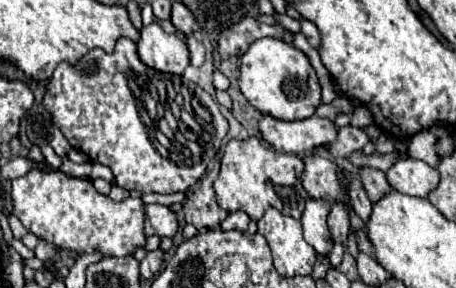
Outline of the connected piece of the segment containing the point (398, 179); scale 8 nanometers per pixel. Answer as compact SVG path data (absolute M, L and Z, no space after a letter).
M398 160L388 172L388 182L394 190L408 196L428 196L430 190L438 186L438 172L422 160Z

